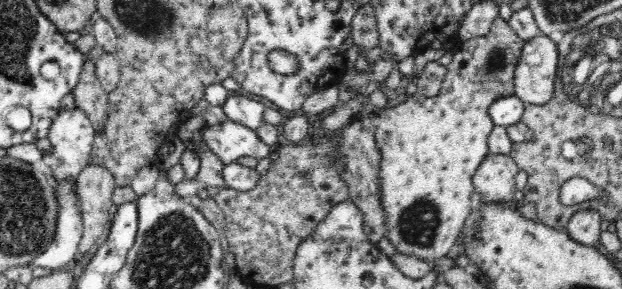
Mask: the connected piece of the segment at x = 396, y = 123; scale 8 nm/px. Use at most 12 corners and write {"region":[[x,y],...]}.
{"region":[[497,17],[374,132],[384,239],[455,255],[525,41]]}

